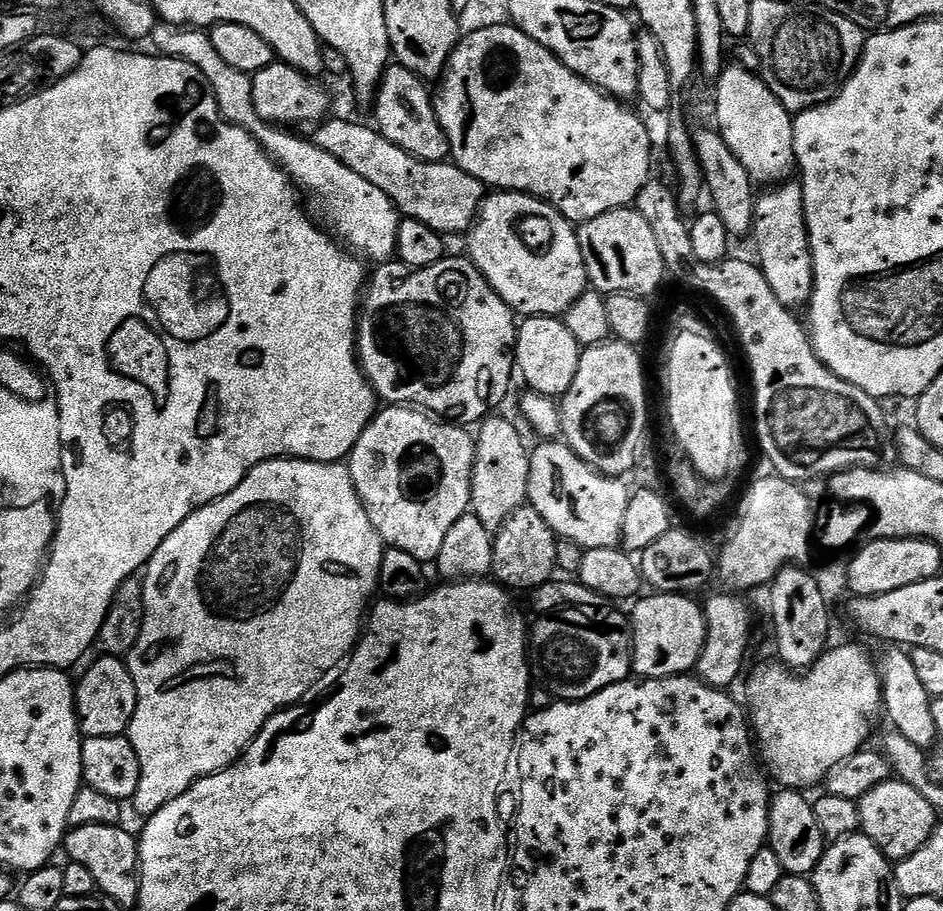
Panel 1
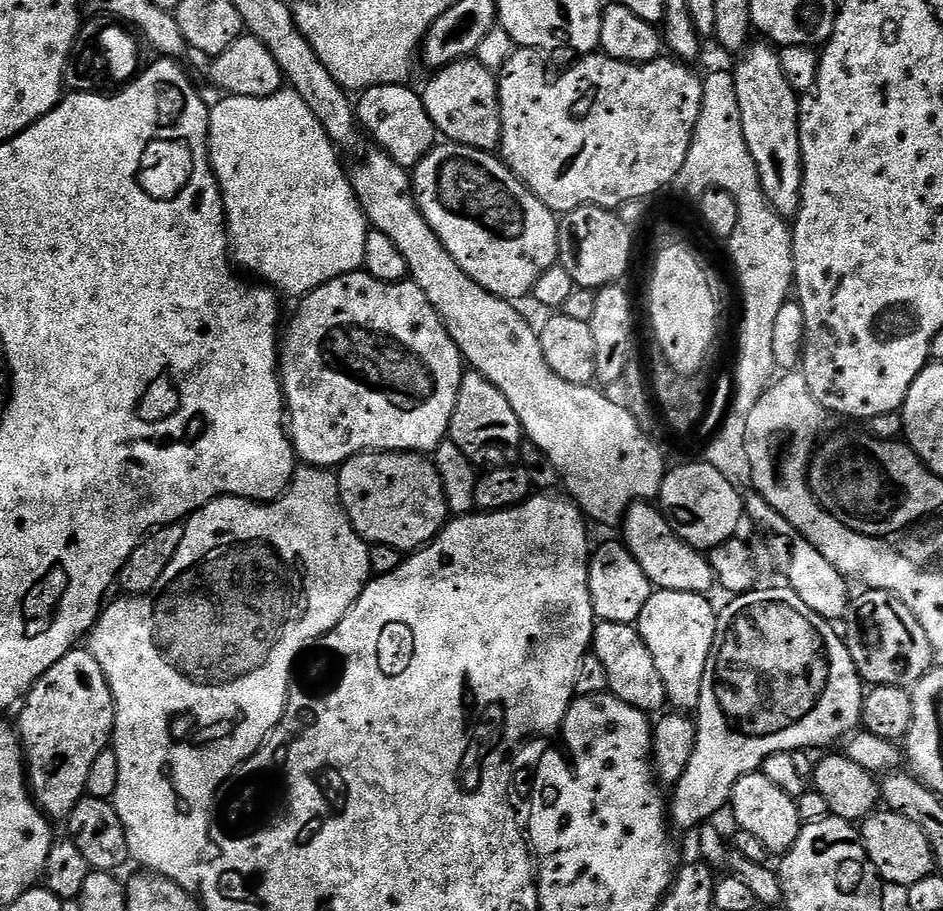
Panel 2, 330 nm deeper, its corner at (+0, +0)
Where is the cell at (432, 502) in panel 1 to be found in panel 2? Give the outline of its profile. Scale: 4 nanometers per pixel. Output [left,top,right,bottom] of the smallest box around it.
[339,452,450,554]

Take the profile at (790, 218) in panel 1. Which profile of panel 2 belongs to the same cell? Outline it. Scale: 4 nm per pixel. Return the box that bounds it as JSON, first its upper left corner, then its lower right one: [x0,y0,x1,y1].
[734,43,804,217]

